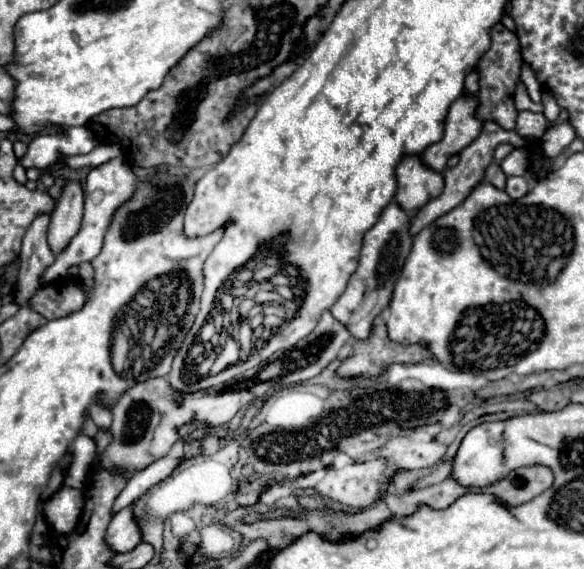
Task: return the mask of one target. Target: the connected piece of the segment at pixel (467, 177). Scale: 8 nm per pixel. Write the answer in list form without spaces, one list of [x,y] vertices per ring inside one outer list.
[[[487,120],[487,122],[483,124],[483,130],[481,130],[479,138],[475,138],[475,140],[461,152],[459,164],[457,164],[455,168],[445,168],[445,170],[443,170],[445,190],[443,190],[435,200],[431,200],[427,206],[423,206],[423,208],[417,212],[417,216],[413,218],[413,224],[411,224],[411,234],[417,234],[417,232],[423,230],[427,224],[431,224],[435,218],[439,218],[439,216],[443,216],[445,212],[449,212],[449,210],[453,210],[455,206],[459,206],[459,204],[471,194],[471,190],[473,190],[479,182],[483,182],[485,170],[487,170],[487,166],[493,162],[493,150],[495,150],[497,144],[503,144],[503,142],[507,142],[507,144],[511,144],[511,146],[515,146],[515,148],[523,148],[523,146],[525,146],[525,140],[523,140],[517,132],[503,130],[499,124]]]

